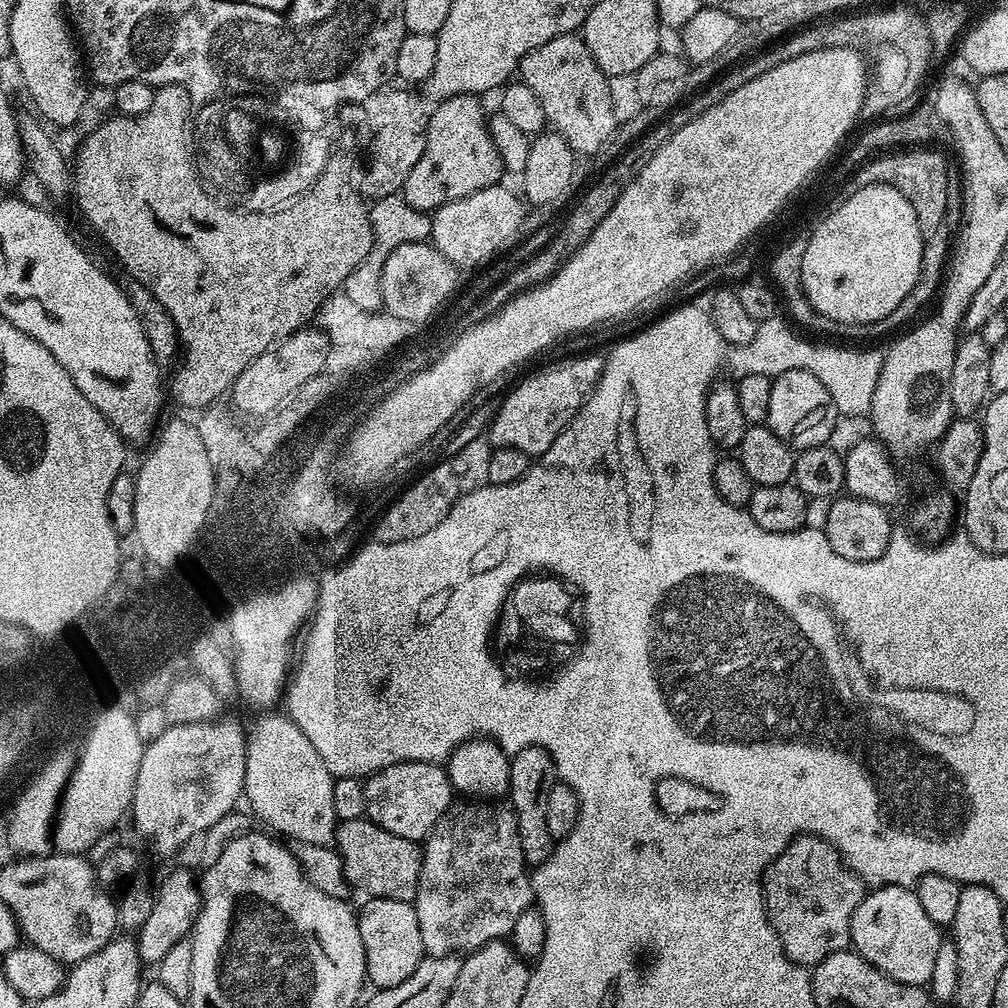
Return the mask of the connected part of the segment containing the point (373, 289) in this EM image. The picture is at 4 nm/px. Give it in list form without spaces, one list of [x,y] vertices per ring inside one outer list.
[[[403,195],[381,196],[371,201],[368,209],[368,221],[372,227],[372,245],[370,254],[346,278],[342,293],[359,307],[362,313],[377,313],[383,309],[382,298],[382,270],[386,266],[386,258],[398,246],[419,244],[427,241],[432,235],[432,218],[427,212],[420,212],[410,202],[406,202]]]

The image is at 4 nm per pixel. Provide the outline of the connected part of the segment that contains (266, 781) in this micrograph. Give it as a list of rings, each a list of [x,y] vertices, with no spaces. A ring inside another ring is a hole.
[[[264,714],[257,724],[248,724],[246,728],[246,735],[248,738],[248,745],[246,746],[246,778],[244,779],[244,794],[243,799],[248,800],[250,807],[256,811],[256,816],[261,820],[264,825],[267,826],[273,833],[279,834],[281,837],[289,836],[289,841],[292,842],[309,842],[315,845],[330,846],[335,841],[336,825],[338,823],[336,815],[334,814],[334,802],[333,802],[333,786],[335,784],[335,777],[329,768],[322,762],[321,755],[318,754],[318,750],[314,749],[314,744],[303,734],[301,728],[295,724],[293,720],[288,719],[287,715],[280,714],[280,716],[268,716],[272,714]]]

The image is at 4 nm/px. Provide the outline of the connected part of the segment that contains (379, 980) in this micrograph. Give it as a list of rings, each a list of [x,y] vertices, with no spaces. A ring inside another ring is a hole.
[[[373,896],[365,901],[365,904],[358,908],[356,921],[358,930],[362,934],[362,950],[366,954],[367,983],[376,990],[398,986],[398,982],[406,982],[406,978],[410,978],[410,974],[414,974],[414,970],[418,970],[420,961],[426,955],[422,946],[422,930],[418,930],[418,914],[415,903],[394,898],[382,898],[381,896]]]

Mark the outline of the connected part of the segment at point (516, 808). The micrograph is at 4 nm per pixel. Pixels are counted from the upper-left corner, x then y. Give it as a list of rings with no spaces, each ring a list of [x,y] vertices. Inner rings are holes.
[[[530,746],[511,753],[507,799],[518,822],[518,838],[522,842],[522,854],[525,861],[532,866],[545,864],[554,851],[554,841],[550,829],[546,826],[546,798],[557,780],[556,767],[546,750]]]

